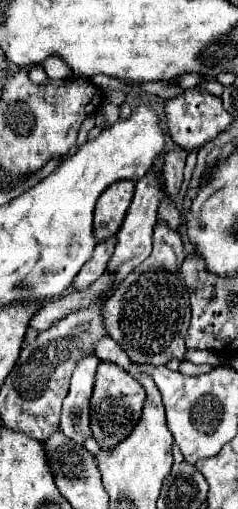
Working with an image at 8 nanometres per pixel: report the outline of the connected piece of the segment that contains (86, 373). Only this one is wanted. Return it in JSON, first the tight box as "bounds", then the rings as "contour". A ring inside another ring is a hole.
{"bounds":[61,355,99,443],"contour":[[[85,355],[73,375],[71,375],[71,389],[63,401],[61,413],[61,431],[75,443],[83,443],[89,435],[89,397],[95,383],[95,369],[99,365],[97,355]]]}

